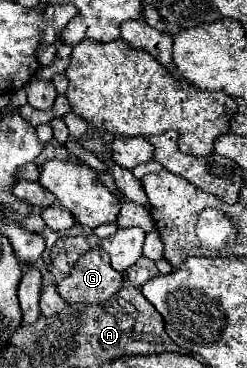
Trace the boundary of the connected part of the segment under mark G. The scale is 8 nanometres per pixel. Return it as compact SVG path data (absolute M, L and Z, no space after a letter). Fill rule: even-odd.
M101 247L85 251L71 273L57 285L59 295L67 303L105 303L121 287L123 275L109 265L109 257Z

